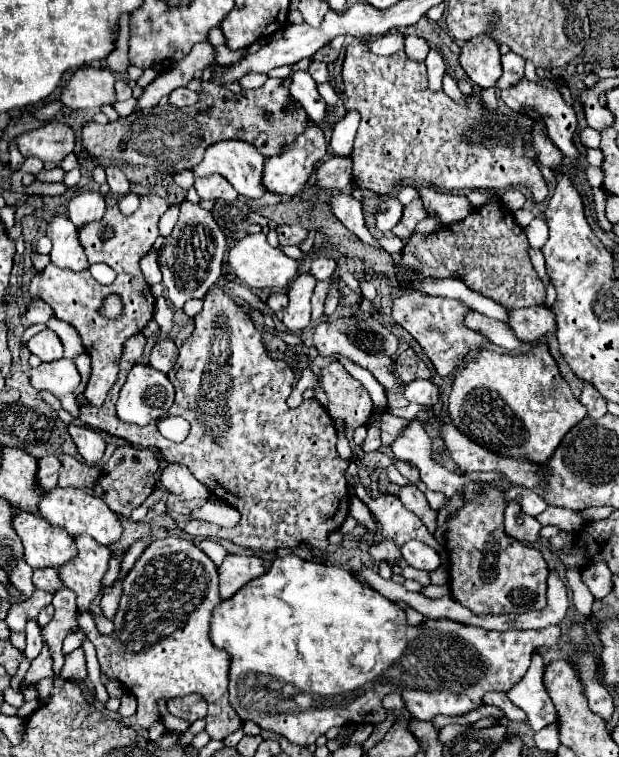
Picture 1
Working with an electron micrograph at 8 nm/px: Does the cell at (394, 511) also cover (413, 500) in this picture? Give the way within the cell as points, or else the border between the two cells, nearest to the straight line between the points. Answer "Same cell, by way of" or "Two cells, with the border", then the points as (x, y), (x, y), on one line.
Two cells, with the border (398, 495), (401, 503), (410, 512), (415, 513), (421, 519), (422, 524), (425, 524), (426, 528), (433, 534)

